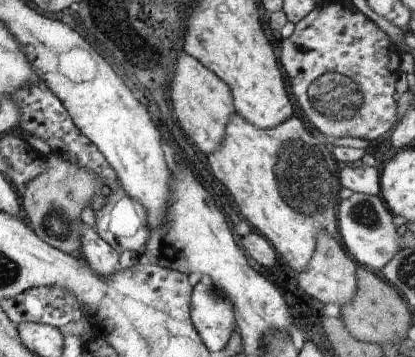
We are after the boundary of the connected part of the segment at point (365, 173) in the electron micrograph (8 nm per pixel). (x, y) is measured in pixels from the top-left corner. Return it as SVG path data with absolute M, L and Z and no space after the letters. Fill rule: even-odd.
M362 163L348 165L340 170L341 186L355 193L380 196L380 175L374 167Z

